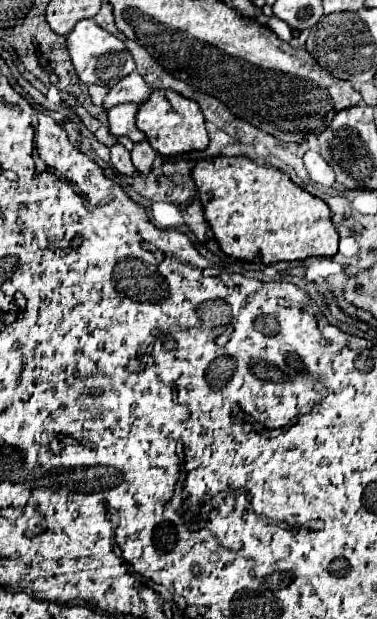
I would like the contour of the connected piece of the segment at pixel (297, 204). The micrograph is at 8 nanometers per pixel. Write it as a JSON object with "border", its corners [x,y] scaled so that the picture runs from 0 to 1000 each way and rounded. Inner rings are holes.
{"border":[[[570,254],[528,260],[512,270],[512,289],[538,328],[544,351],[570,376],[570,386],[592,409],[629,415],[639,422],[671,422],[671,425],[740,425],[740,422],[788,422],[814,415],[883,415],[894,409],[899,376],[878,357],[878,341],[862,325],[846,318],[820,315],[809,305],[772,296],[772,289],[729,273],[729,270],[698,270],[676,260],[660,260],[650,254]]]}

